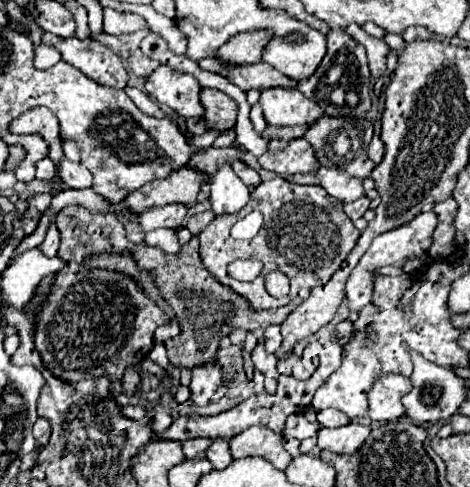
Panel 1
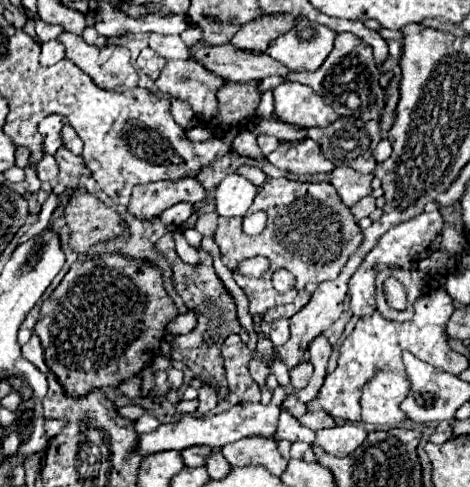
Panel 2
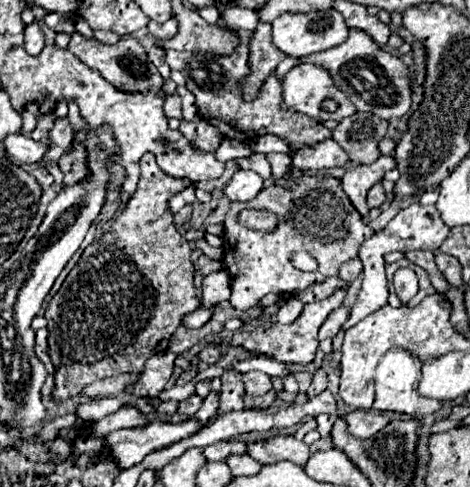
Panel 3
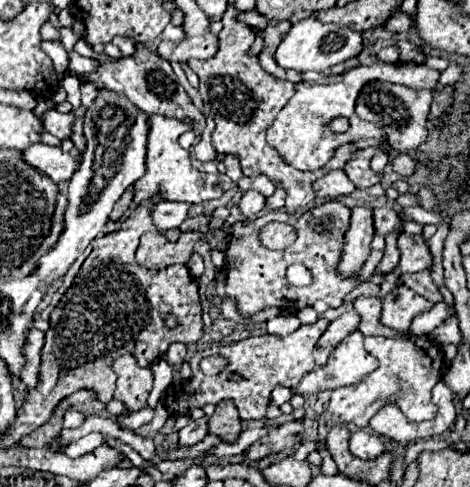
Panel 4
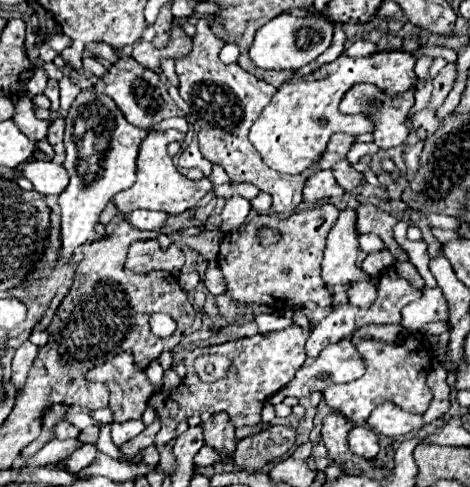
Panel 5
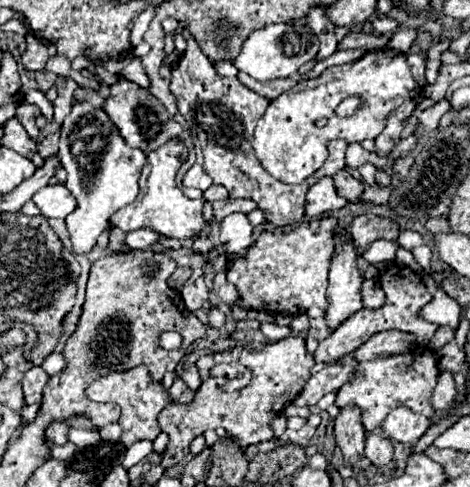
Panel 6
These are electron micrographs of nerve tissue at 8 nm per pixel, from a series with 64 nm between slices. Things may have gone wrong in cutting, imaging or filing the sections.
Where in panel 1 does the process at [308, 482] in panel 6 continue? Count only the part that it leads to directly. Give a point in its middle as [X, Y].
[258, 441]

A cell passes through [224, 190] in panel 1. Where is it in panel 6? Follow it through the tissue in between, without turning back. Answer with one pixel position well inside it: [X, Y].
[236, 232]

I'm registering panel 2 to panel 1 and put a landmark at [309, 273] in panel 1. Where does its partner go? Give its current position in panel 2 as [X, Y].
[316, 269]

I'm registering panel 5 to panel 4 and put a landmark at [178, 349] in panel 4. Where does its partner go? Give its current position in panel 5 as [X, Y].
[171, 353]

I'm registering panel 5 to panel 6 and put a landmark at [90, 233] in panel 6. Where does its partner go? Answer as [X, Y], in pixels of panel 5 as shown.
[88, 213]

